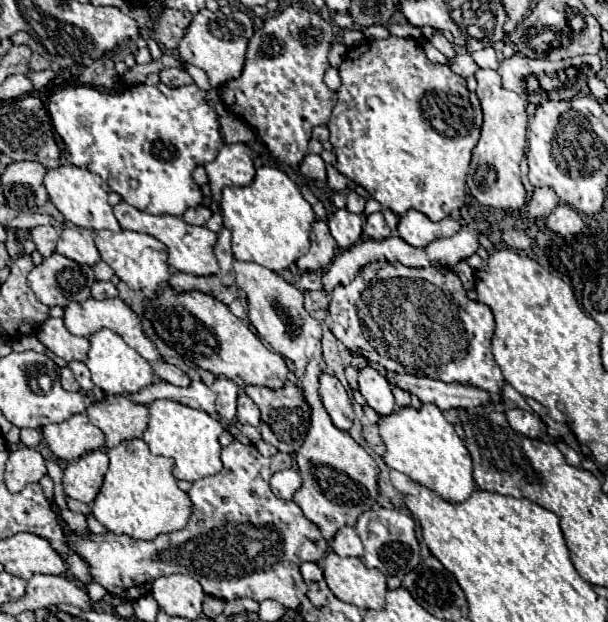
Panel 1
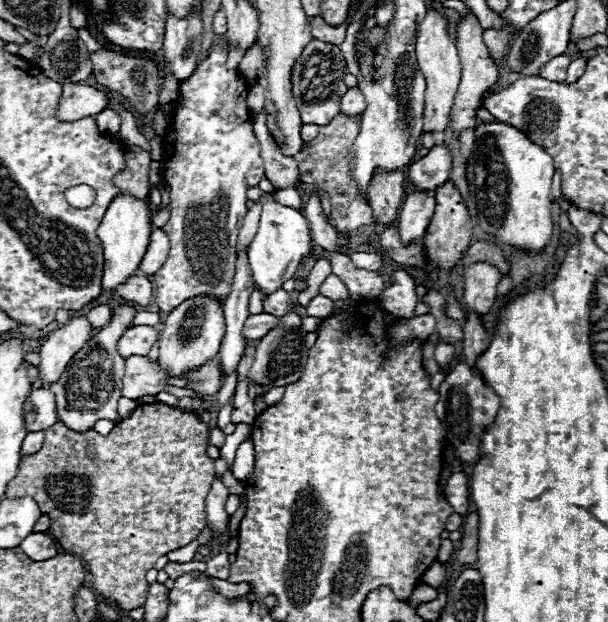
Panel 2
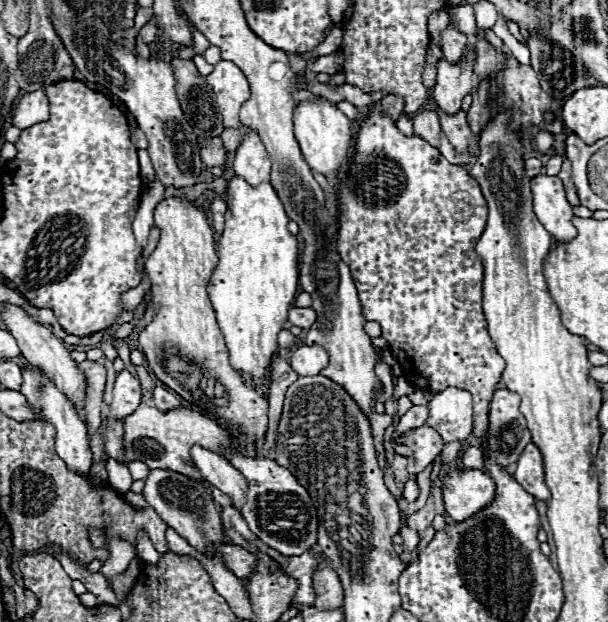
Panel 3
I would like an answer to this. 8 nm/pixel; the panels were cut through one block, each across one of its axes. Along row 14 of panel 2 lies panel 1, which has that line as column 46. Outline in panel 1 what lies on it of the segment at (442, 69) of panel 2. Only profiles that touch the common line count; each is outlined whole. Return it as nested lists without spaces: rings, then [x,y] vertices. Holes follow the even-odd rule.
[[[74,414],[60,424],[48,424],[42,428],[42,434],[54,456],[66,462],[104,446],[104,432],[86,414]]]

